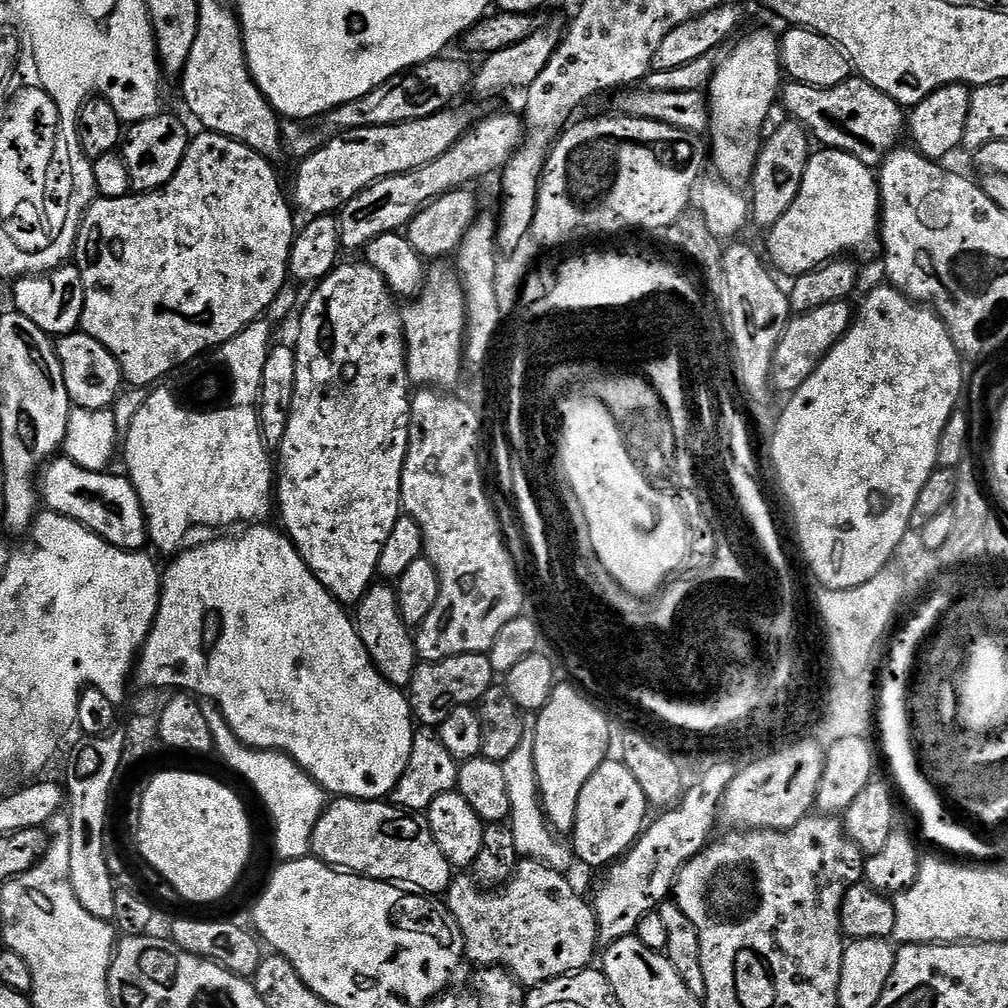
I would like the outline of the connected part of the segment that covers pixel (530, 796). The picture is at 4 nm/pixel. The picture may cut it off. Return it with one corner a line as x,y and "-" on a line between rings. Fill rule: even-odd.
525,727
518,750
510,754
502,763
506,774
506,787
510,790
510,823
514,830
514,846
521,857
541,860
552,868
568,870
574,864
574,853
567,843
550,827
550,821
540,802
540,787
534,766
535,727
-
549,828
549,829
548,829
-
560,839
560,840
559,840

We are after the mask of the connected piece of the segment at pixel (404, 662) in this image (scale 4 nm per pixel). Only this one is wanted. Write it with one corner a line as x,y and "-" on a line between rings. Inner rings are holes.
376,582
354,608
354,623
374,666
398,689
407,689
418,663
413,629
398,610
396,589
391,583

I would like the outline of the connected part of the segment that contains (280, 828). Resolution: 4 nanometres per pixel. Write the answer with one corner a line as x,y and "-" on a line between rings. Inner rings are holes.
219,711
208,712
210,730
216,739
215,751
224,755
224,760
260,795
276,823
276,852
281,861
302,860
311,853
312,835
318,818
326,807
326,793
303,768
299,768
283,752
250,748
243,744

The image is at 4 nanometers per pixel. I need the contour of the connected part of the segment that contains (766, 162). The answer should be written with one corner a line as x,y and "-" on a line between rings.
792,118
786,119
785,124
780,124
772,132
772,137
768,141
763,141
762,147
756,154
756,169
752,171
752,179
750,181
750,220
753,225
757,224
761,230
773,228
778,218
782,218
782,214
786,214
786,210
790,210
790,206
794,206
794,198
798,198
798,190
802,186
802,178
806,174
806,166
808,165
808,157
810,155
810,147
808,148
808,140
810,141
810,133
808,129
801,123

